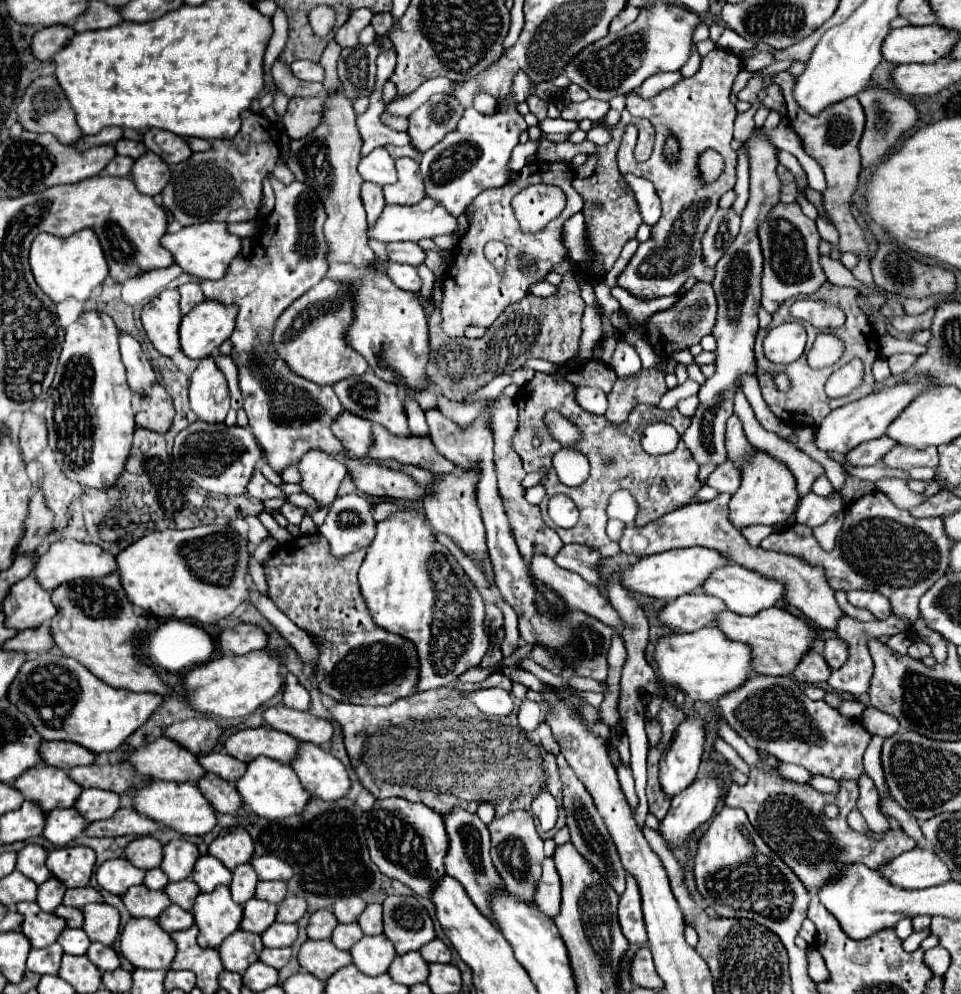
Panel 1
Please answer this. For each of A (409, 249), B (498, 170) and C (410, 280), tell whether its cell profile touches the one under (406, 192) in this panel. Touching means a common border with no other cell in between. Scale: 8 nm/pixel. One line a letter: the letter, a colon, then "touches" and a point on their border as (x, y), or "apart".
A: apart
B: touches (422, 179)
C: apart

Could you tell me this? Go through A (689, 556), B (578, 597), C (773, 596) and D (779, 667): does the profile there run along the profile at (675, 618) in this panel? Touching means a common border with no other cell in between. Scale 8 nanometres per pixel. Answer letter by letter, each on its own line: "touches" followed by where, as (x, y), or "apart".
A: touches (683, 594)
B: apart
C: touches (715, 597)
D: touches (717, 617)

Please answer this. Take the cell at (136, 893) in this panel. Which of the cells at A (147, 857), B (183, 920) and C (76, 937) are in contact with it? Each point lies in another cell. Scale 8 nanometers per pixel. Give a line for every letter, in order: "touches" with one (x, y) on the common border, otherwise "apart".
A: apart
B: touches (163, 910)
C: apart

